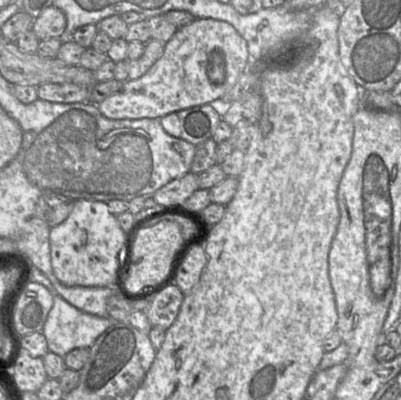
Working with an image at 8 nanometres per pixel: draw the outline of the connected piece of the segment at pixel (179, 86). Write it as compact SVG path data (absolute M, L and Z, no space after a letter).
M195 19L179 28L162 56L140 78L126 80L122 89L97 105L109 119L157 118L195 106L218 104L249 61L247 41L228 22Z

